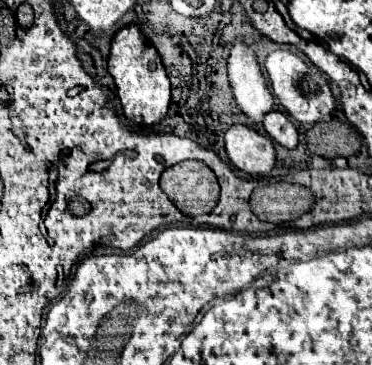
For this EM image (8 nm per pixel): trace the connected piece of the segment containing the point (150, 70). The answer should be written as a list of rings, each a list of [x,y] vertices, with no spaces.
[[[137,26],[121,28],[113,42],[111,42],[111,56],[109,56],[109,74],[115,80],[117,96],[123,106],[123,114],[127,120],[135,124],[153,126],[167,116],[169,102],[171,102],[171,88],[165,68],[157,50],[149,44],[149,40],[141,34]]]

